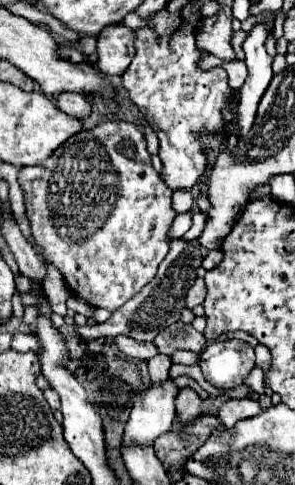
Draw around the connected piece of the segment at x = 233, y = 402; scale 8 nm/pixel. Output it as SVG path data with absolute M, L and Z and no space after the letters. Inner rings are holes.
M227 399L219 409L219 419L225 427L233 427L239 419L255 417L261 413L259 401L255 399Z

